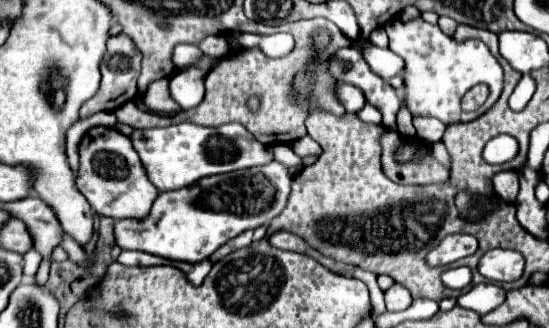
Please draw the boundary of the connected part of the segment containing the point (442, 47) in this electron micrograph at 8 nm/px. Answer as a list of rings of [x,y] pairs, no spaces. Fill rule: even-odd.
[[[416,17],[406,23],[394,19],[392,23],[386,23],[384,29],[390,37],[390,51],[404,57],[406,61],[406,67],[404,67],[406,99],[404,101],[412,111],[412,115],[436,117],[446,125],[466,123],[484,115],[500,97],[502,85],[504,85],[502,67],[482,41],[468,39],[464,43],[458,43],[452,37],[444,35],[438,25],[426,23],[422,17]],[[478,83],[486,83],[490,87],[488,101],[474,113],[464,113],[460,109],[460,99],[470,87]]]

